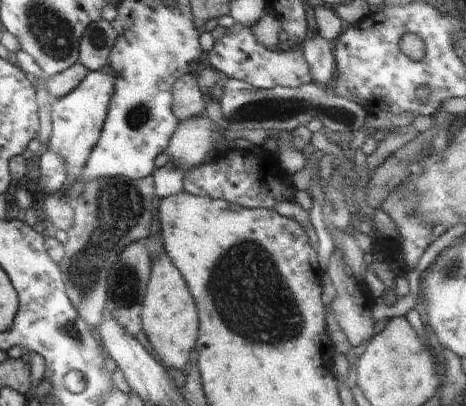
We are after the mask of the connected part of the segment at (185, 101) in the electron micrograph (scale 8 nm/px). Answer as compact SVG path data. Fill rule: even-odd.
M185 73L174 82L171 110L179 121L188 121L191 117L203 115L204 106L195 74Z

